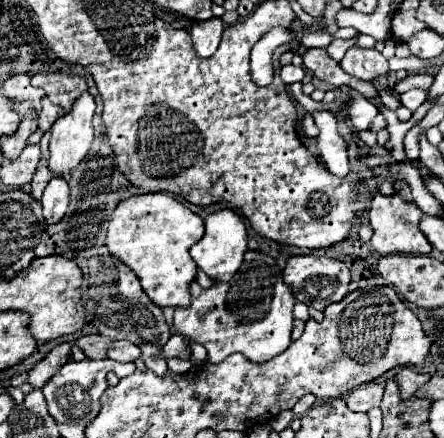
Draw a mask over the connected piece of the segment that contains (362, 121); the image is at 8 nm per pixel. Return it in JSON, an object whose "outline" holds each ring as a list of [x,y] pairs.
{"outline":[[[351,90],[349,100],[347,100],[347,116],[353,124],[355,130],[369,130],[369,124],[373,122],[373,118],[379,114],[377,106],[371,104],[369,100],[365,100],[359,92]]]}

